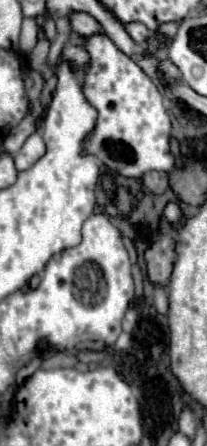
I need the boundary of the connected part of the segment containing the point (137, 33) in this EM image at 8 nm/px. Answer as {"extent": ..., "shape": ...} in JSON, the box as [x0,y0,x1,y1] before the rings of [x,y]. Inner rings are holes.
{"extent":[122,23,150,45],"shape":[[[122,23],[122,27],[140,45],[144,45],[148,41],[148,37],[150,37],[150,31],[148,31],[148,27],[144,27],[144,23]]]}

